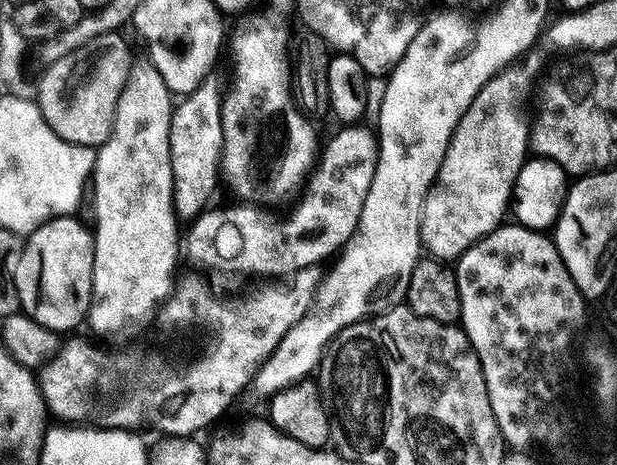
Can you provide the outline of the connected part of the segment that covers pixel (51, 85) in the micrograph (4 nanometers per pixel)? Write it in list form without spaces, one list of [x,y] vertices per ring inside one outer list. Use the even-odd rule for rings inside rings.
[[[119,32],[107,33],[102,39],[107,45],[112,45],[112,53],[104,57],[104,69],[96,73],[96,81],[88,81],[88,89],[80,93],[80,97],[64,97],[64,89],[68,89],[68,81],[76,81],[72,73],[76,69],[68,69],[68,61],[54,61],[47,66],[48,69],[38,82],[38,104],[46,123],[50,123],[53,131],[60,129],[57,135],[64,133],[62,139],[72,137],[70,143],[83,145],[86,141],[93,141],[96,147],[103,144],[100,137],[104,137],[104,129],[108,129],[108,113],[112,113],[112,101],[119,103],[116,89],[120,88],[120,81],[127,83],[124,78],[124,69],[131,71],[134,62],[134,54],[128,50],[126,42],[120,38]]]

